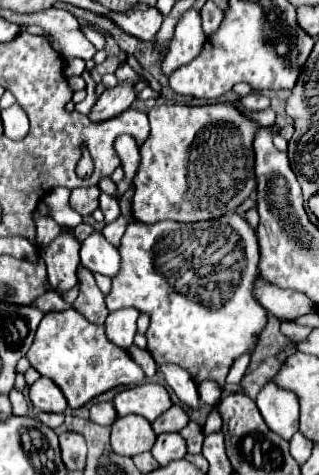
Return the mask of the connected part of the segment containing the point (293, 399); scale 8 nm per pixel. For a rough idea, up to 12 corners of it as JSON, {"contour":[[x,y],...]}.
{"contour":[[268,379],[256,397],[266,425],[288,441],[298,431],[294,391]]}

